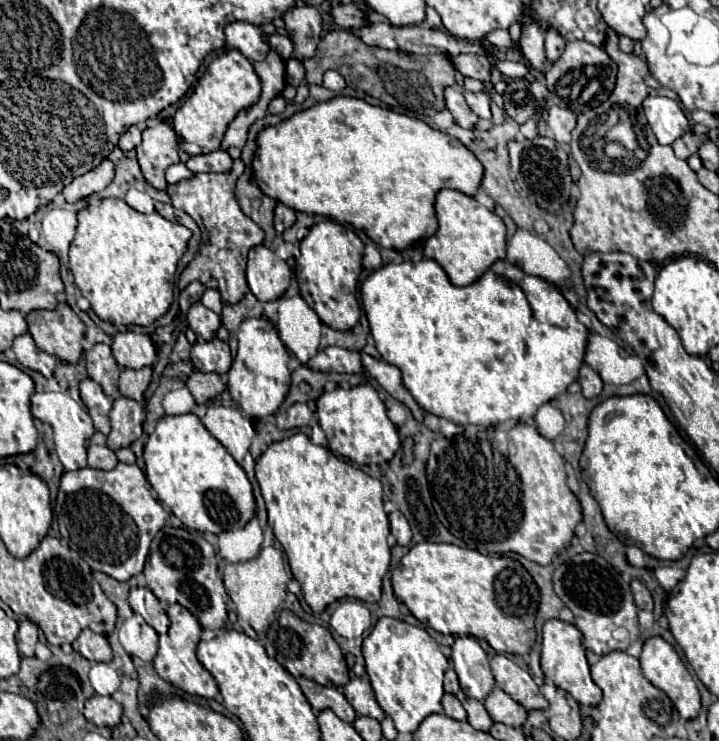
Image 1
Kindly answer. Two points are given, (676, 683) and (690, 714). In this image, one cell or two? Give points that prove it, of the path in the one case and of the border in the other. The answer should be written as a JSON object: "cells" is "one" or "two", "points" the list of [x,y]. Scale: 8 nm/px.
{"cells":"one","points":[[694,700]]}

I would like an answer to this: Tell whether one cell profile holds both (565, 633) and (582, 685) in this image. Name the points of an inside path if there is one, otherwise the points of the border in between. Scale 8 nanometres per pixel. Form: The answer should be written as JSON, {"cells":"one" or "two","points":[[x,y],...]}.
{"cells":"one","points":[[571,670]]}

